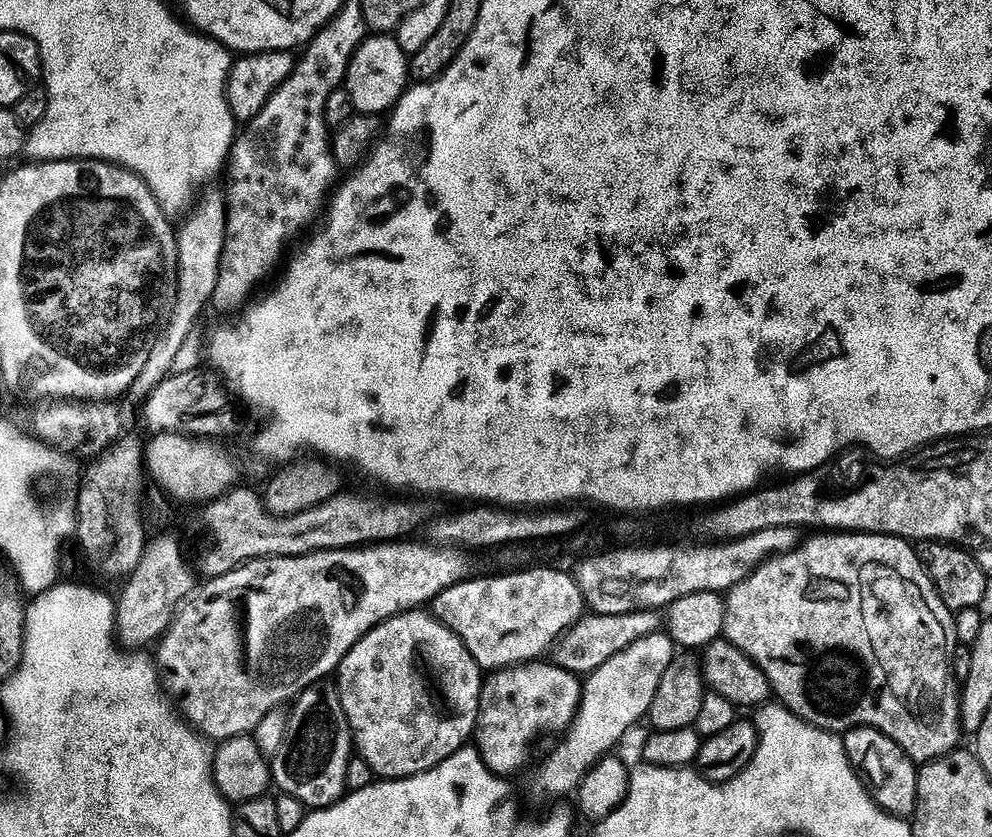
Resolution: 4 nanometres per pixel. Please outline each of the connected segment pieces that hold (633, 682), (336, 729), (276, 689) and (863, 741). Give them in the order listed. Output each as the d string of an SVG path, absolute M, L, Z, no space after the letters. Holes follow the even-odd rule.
M667 631L652 632L634 642L583 681L584 697L580 699L580 713L563 737L564 742L552 752L552 757L540 768L536 788L548 796L568 796L577 791L584 776L601 759L617 751L616 743L649 715L659 683L666 670L676 660L678 647Z
M332 702L329 708L320 704L295 708L291 709L292 721L288 724L284 745L270 764L272 779L275 787L284 791L285 797L300 801L305 809L328 808L344 799L349 787L348 767L352 764L352 756L354 760L352 727L339 702Z
M380 542L375 546L361 546L355 550L339 548L333 552L311 552L305 556L270 556L259 560L252 560L236 568L232 573L225 576L209 579L208 584L201 583L196 591L188 597L175 613L175 619L168 630L158 640L160 649L154 652L154 663L162 677L162 687L169 697L174 701L181 717L188 722L200 734L212 742L223 742L232 740L236 736L246 736L255 733L255 728L271 714L275 708L283 704L291 705L295 696L300 696L311 684L320 684L327 681L340 667L340 663L346 658L346 654L357 644L367 632L378 627L389 620L392 616L398 616L402 612L423 609L431 605L438 594L442 594L450 586L461 584L463 580L469 579L468 560L463 551L458 548L437 548L427 542L421 544L408 544L412 542ZM320 644L320 672L260 672L260 664L272 664L272 656L284 656L284 648L292 652L304 652L304 660L296 660L296 664L316 664L308 652Z
M856 728L843 733L844 749L857 776L864 781L873 800L892 816L912 818L920 803L920 778L917 765L886 734L877 728Z

